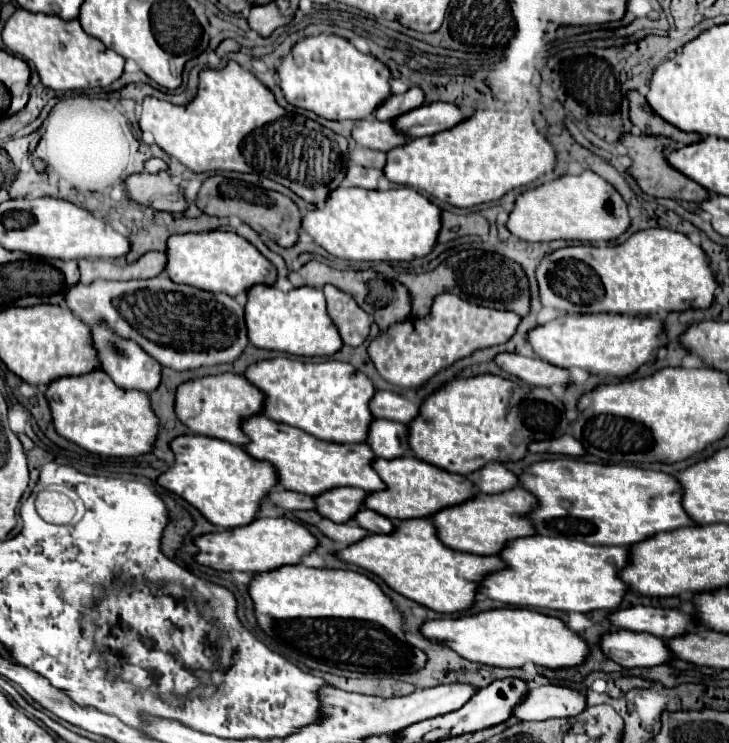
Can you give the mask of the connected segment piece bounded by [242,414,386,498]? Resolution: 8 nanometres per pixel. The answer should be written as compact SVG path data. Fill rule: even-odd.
M264 414L252 416L244 420L244 432L250 438L250 444L244 448L248 454L256 456L258 460L268 460L276 466L280 476L280 486L286 490L302 492L308 496L320 496L322 492L328 492L332 488L340 486L354 486L362 488L366 492L384 490L384 482L380 476L376 476L376 470L372 468L372 462L376 460L376 454L368 444L360 446L340 446L326 440L318 440L312 434L300 432L300 428L274 422L266 418Z

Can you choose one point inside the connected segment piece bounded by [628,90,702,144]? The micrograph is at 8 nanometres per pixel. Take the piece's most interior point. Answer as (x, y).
(643, 117)

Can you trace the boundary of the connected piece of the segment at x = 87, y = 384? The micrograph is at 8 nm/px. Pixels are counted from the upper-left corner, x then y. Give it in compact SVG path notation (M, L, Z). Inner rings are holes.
M102 370L54 380L46 390L46 398L52 408L56 432L92 454L128 458L150 454L154 450L160 420L150 406L148 394L116 386Z

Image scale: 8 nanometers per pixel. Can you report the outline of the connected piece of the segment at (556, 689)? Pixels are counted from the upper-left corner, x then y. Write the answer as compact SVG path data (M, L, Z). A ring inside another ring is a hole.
M532 686L514 706L512 714L518 720L548 720L572 718L586 708L586 696L566 686Z

